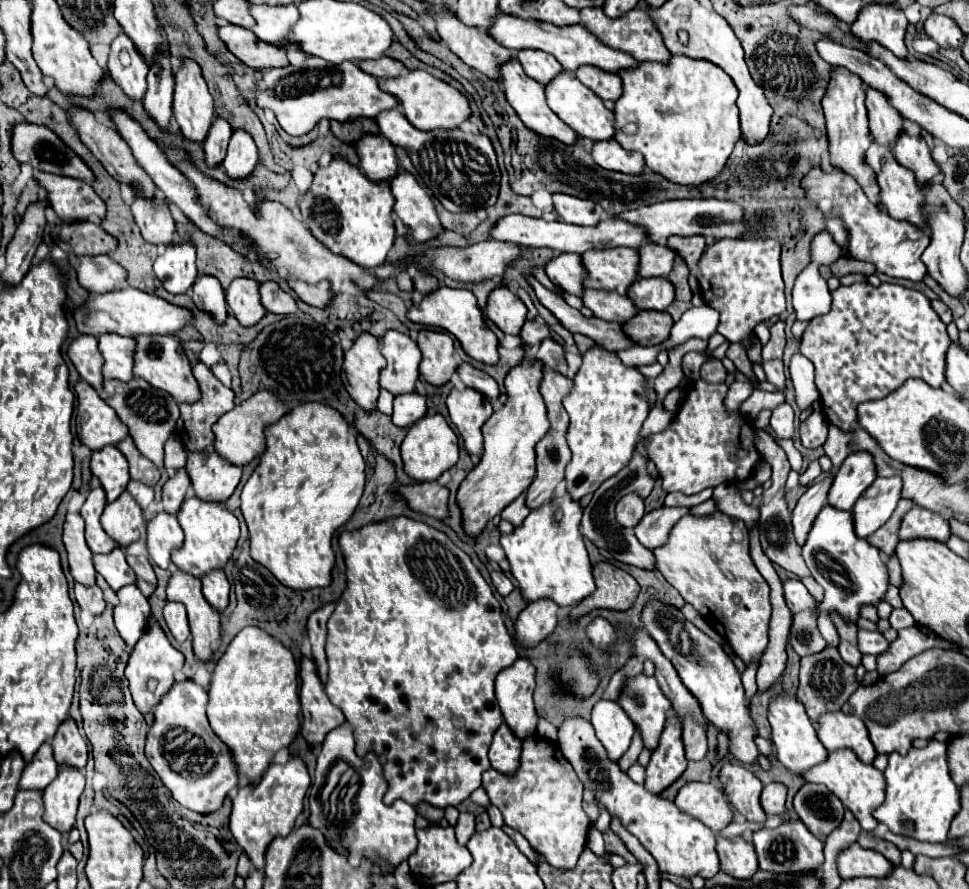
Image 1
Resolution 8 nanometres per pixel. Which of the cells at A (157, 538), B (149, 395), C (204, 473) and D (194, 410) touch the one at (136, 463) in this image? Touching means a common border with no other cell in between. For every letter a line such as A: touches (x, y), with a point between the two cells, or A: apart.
A: apart
B: touches (142, 454)
C: apart
D: apart

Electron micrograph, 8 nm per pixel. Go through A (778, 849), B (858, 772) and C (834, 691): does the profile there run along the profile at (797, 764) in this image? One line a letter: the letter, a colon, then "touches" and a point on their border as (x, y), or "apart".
A: apart
B: touches (816, 764)
C: touches (804, 709)

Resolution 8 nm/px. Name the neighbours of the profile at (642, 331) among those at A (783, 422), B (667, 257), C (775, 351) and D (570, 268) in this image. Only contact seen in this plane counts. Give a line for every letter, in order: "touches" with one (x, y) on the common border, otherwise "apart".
A: apart
B: apart
C: apart
D: apart

